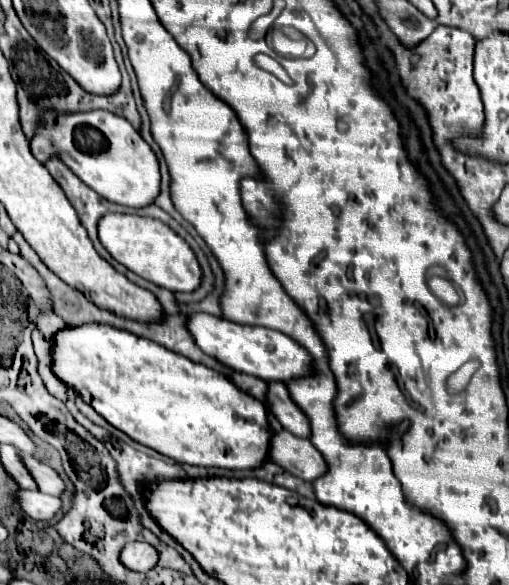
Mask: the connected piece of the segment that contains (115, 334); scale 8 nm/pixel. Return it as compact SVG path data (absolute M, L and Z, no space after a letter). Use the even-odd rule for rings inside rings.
M83 324L65 328L53 342L53 372L67 386L81 392L83 400L91 404L109 424L125 432L129 438L159 454L189 466L225 468L225 470L253 470L269 460L271 426L267 422L267 408L257 398L241 392L231 378L187 360L181 354L149 342L147 338L133 336L131 332L117 330L105 324Z

